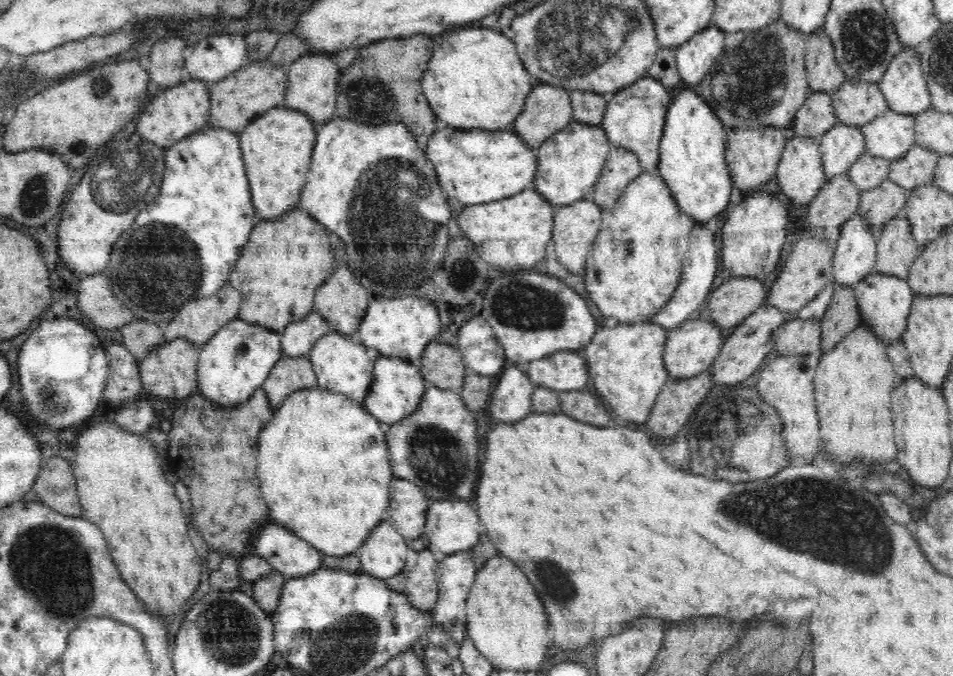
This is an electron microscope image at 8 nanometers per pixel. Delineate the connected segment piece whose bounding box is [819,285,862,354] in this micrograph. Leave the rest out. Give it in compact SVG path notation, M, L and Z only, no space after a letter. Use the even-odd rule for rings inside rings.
M834 285L834 296L821 319L820 353L829 351L846 334L858 328L861 316L851 286Z

